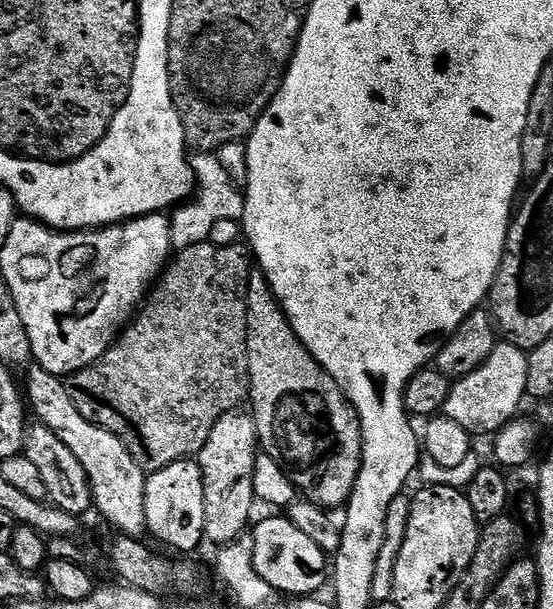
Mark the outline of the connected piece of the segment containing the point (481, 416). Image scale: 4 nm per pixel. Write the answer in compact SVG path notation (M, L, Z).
M500 342L492 350L490 357L476 370L472 370L472 374L451 383L448 402L444 402L442 412L475 437L482 436L485 432L497 434L519 415L518 407L522 400L527 399L527 386L527 353L514 344Z

